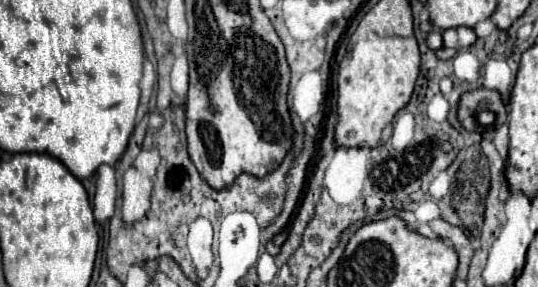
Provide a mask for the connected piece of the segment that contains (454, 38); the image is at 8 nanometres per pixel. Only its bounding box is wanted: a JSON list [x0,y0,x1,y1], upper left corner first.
[444,27,476,49]

